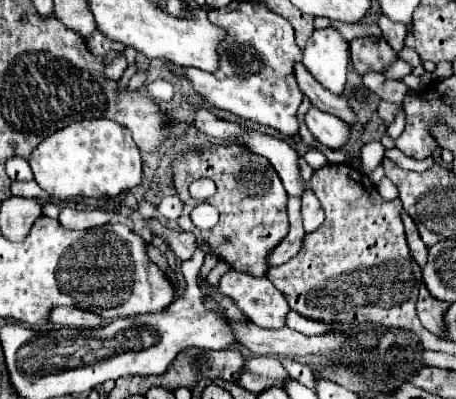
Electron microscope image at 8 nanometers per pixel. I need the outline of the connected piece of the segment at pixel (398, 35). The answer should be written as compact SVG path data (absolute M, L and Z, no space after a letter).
M385 16L379 18L379 28L381 32L385 34L385 40L391 44L391 48L395 48L397 52L403 48L403 40L405 40L405 34L407 34L407 28L403 28L403 24L397 24L397 22L389 22Z

